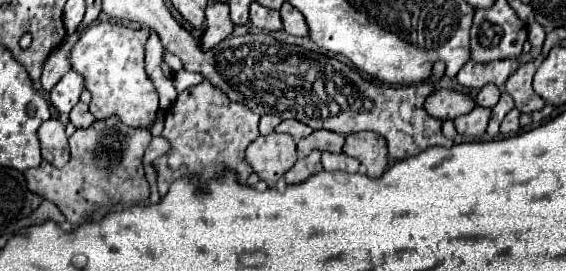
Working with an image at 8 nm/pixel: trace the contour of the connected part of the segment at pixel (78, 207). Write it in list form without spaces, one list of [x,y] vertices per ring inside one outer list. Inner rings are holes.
[[[119,118],[97,120],[89,128],[77,128],[69,138],[71,160],[61,170],[55,170],[43,160],[37,168],[25,170],[23,176],[31,192],[55,202],[71,224],[81,224],[95,214],[95,206],[107,204],[109,200],[137,204],[149,198],[149,184],[143,174],[143,152],[149,142],[149,130],[125,126]]]

